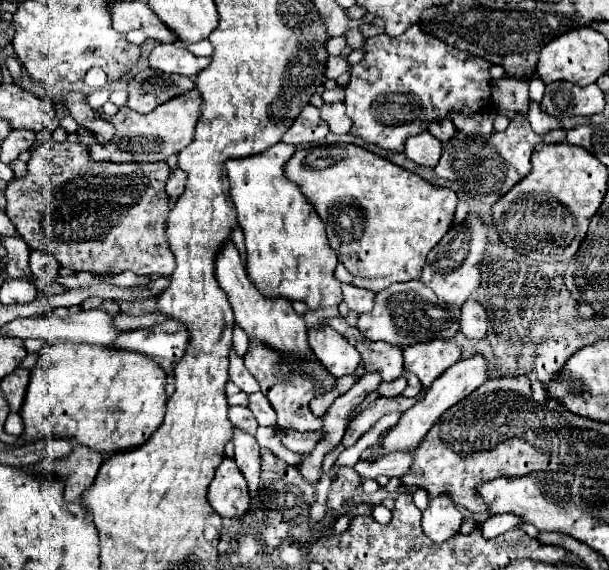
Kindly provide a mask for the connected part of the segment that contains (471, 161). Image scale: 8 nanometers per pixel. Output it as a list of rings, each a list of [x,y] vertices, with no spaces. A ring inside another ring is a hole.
[[[516,116],[504,132],[494,132],[478,138],[466,138],[464,134],[458,132],[442,148],[442,158],[434,168],[434,172],[444,180],[454,182],[470,198],[492,206],[504,196],[504,192],[508,192],[514,184],[518,184],[522,178],[530,174],[530,154],[538,142],[558,144],[564,140],[566,140],[564,130],[552,130],[546,136],[538,136],[534,134],[526,118]]]

